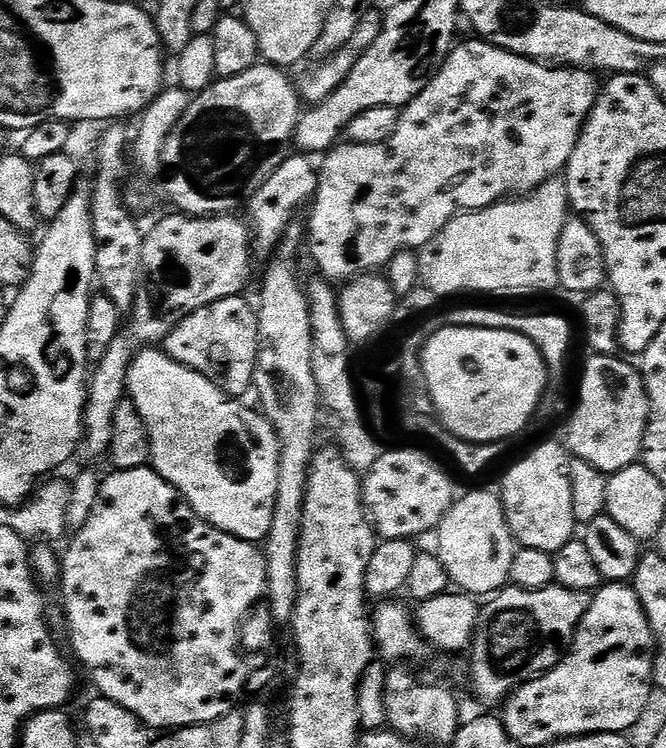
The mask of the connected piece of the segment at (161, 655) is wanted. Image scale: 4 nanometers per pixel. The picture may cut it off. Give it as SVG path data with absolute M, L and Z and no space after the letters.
M143 466L143 467L141 467L141 468L136 468L136 469L122 469L122 470L120 470L120 471L115 471L115 470L112 470L112 471L109 471L109 473L110 473L110 474L109 474L109 476L108 476L108 477L107 477L107 476L106 476L106 475L105 475L105 476L104 476L104 477L103 477L103 479L101 479L101 482L100 482L100 493L99 493L99 494L98 494L98 502L97 502L97 503L96 503L96 505L95 505L95 506L94 506L94 514L90 514L90 518L86 518L86 526L82 526L82 527L81 527L81 528L78 528L78 529L75 529L75 532L74 532L74 535L73 535L73 536L76 536L76 537L74 537L74 538L73 538L73 540L72 540L72 545L70 545L70 546L69 546L69 548L68 548L68 549L66 549L66 550L65 550L65 552L62 552L62 567L61 567L61 570L60 570L60 579L59 579L59 581L58 581L58 584L59 584L59 587L61 587L61 586L62 586L62 587L64 587L64 612L65 612L65 614L66 614L66 615L68 615L68 628L69 628L69 630L70 630L70 631L72 631L72 644L73 644L73 646L74 646L74 647L76 647L76 656L77 656L77 658L78 658L78 659L80 659L80 660L81 660L81 662L82 662L82 663L84 663L84 668L85 668L85 670L86 670L86 671L88 671L88 676L89 676L89 678L90 678L90 679L92 679L92 684L93 684L93 686L94 686L94 687L96 687L96 688L97 688L97 690L98 690L98 691L100 691L100 692L97 692L97 693L99 693L99 695L100 695L100 696L101 696L101 697L103 697L103 699L106 699L106 700L113 700L113 701L114 701L114 702L118 702L118 706L122 706L122 707L123 707L123 708L125 708L125 709L126 709L126 710L130 710L130 711L131 711L131 712L132 712L132 713L133 713L133 714L134 714L134 715L135 715L135 716L136 716L136 717L138 717L138 718L139 718L139 719L140 719L140 721L142 721L142 723L143 723L143 724L147 724L147 725L148 725L148 727L149 727L149 729L152 729L152 730L157 730L157 729L156 729L156 728L164 728L164 729L160 729L160 730L175 730L175 729L177 729L177 728L193 728L193 727L194 727L194 726L195 726L195 724L209 724L209 723L210 723L210 722L214 722L214 721L215 721L215 720L217 720L217 719L218 719L218 718L222 718L222 717L223 717L223 716L225 716L225 714L226 714L226 713L228 713L228 712L230 712L230 711L233 711L233 709L235 709L235 708L236 708L236 707L237 707L237 705L239 705L239 704L240 704L240 703L241 703L241 700L240 700L240 695L242 695L242 696L244 696L244 695L245 695L245 692L246 692L246 691L245 691L245 677L246 677L246 663L245 663L245 664L244 664L244 658L245 658L245 659L246 659L246 656L245 656L245 653L244 653L244 652L243 652L243 651L242 651L242 643L241 643L241 632L242 632L242 630L243 630L243 626L244 626L244 620L245 620L245 619L246 619L246 618L247 618L247 616L248 616L248 613L249 613L249 612L250 612L250 611L252 611L252 608L253 608L253 607L255 607L255 605L256 605L256 604L258 604L258 603L261 603L261 601L263 601L263 600L264 600L264 599L265 599L265 596L266 596L266 589L267 589L267 586L268 586L268 575L267 575L267 574L266 574L266 562L265 562L265 561L264 561L264 554L263 554L263 551L261 551L261 549L260 549L260 548L259 548L259 547L257 547L257 545L256 545L256 544L255 544L255 543L253 543L253 541L251 541L251 540L239 540L239 538L238 538L238 537L236 537L236 536L231 536L231 535L230 535L230 534L226 534L226 533L225 533L225 532L223 532L223 531L222 531L222 530L218 530L218 529L217 529L217 528L215 528L215 527L214 527L214 526L210 526L210 525L209 525L209 524L207 524L207 523L206 523L206 522L205 522L205 521L204 521L204 520L203 520L203 519L202 519L202 518L201 518L201 517L200 517L200 515L199 515L199 514L197 514L197 513L196 513L196 511L195 511L195 510L194 510L194 509L193 509L193 508L191 508L191 507L190 507L190 505L188 505L188 504L187 504L187 502L186 502L186 501L184 501L184 498L183 498L183 496L181 496L181 494L180 494L180 492L179 492L179 490L177 490L177 489L176 489L176 487L175 487L175 486L174 486L174 485L172 485L172 484L168 484L168 483L166 483L166 482L165 482L165 480L163 480L163 479L162 479L162 477L160 477L160 476L159 476L159 475L158 475L158 474L157 474L157 472L156 472L156 469L155 469L155 468L153 468L153 467L151 467L151 466Z

